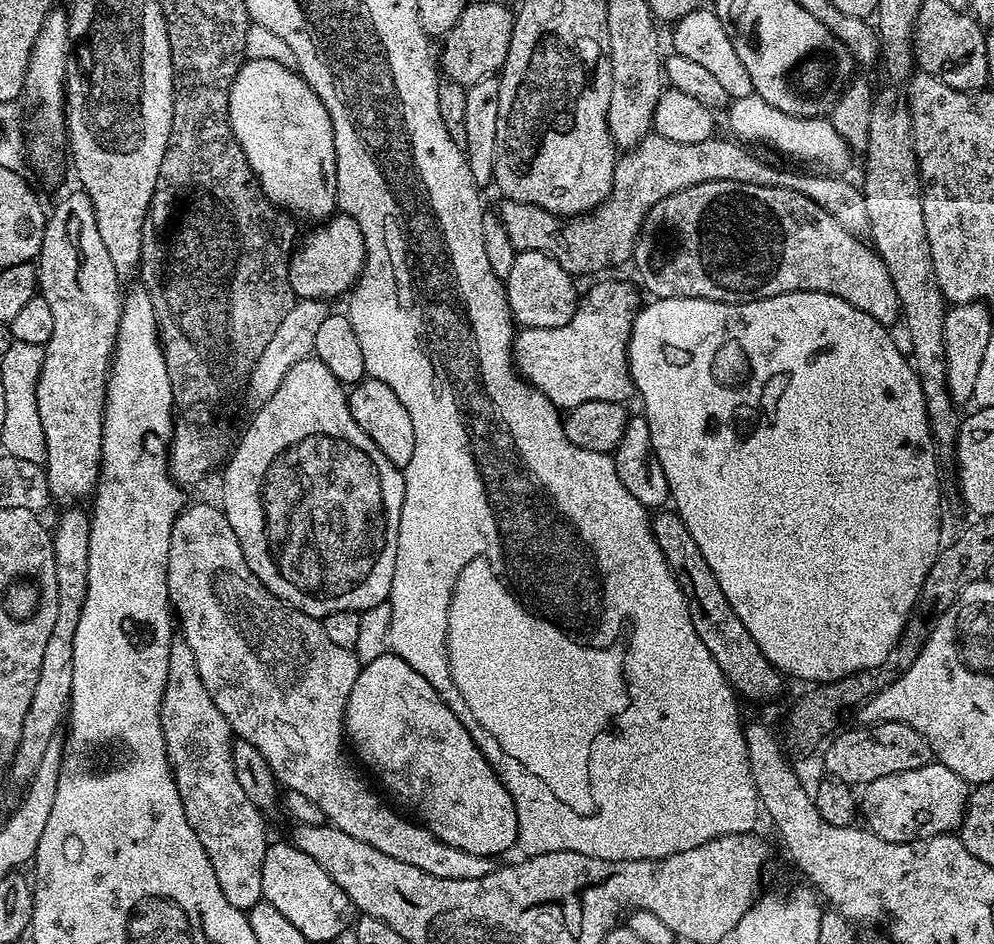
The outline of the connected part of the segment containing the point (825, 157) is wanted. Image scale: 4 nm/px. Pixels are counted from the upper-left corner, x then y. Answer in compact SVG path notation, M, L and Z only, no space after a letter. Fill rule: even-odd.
M755 94L746 98L732 100L727 105L728 124L732 127L731 135L744 142L761 140L788 156L801 156L804 160L817 160L824 170L840 170L848 164L849 153L843 139L837 134L831 119L811 116L802 118L794 114L782 114L782 110L774 110L770 102L766 102ZM741 136L741 137L740 137ZM845 152L845 153L844 153Z

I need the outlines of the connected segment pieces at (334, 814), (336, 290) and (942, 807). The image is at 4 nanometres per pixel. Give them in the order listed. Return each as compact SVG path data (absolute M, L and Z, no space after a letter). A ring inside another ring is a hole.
M189 503L181 508L180 515L174 522L172 533L170 534L168 599L171 600L173 609L180 610L180 607L184 604L184 596L190 595L192 584L196 584L196 636L200 640L213 640L216 644L193 643L192 653L194 654L194 662L198 662L198 674L202 678L210 698L214 698L214 706L218 706L218 710L222 710L222 714L226 718L228 725L231 726L233 733L239 739L250 742L250 746L254 746L254 750L258 750L258 754L262 754L262 758L266 758L268 769L276 775L277 781L285 789L296 790L303 797L310 799L313 804L322 810L327 823L346 834L350 834L350 838L358 838L358 842L366 842L366 846L374 846L374 850L382 850L382 854L390 854L390 858L398 858L398 862L410 862L410 866L418 866L418 870L426 870L426 874L437 876L438 878L482 878L486 874L490 874L494 867L493 857L466 854L462 850L442 842L427 826L417 822L415 819L407 818L408 820L403 820L394 809L387 808L376 797L375 790L348 765L348 760L344 757L344 748L346 752L344 711L346 710L346 702L350 698L350 690L354 690L354 682L358 678L362 667L360 660L356 657L353 649L343 648L334 642L330 642L330 637L326 634L323 623L317 617L298 610L294 605L288 604L270 590L266 590L266 586L262 586L262 582L258 582L254 570L250 570L250 566L246 562L246 554L242 554L242 546L238 542L238 534L234 534L234 530L230 530L230 522L224 517L223 511L217 505L215 508L212 504L191 504Z
M333 214L313 228L316 229L305 240L303 237L299 241L288 262L290 286L301 300L328 300L340 295L343 297L359 280L360 272L364 269L362 230L358 222L354 222L354 218L343 214Z
M933 762L918 770L878 778L867 784L863 792L862 816L868 819L870 831L886 842L909 844L912 840L955 833L964 821L970 786L954 770Z

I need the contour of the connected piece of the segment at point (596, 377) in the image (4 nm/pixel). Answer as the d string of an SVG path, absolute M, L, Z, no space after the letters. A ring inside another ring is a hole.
M604 280L588 293L579 297L576 313L566 326L553 328L520 328L512 341L514 367L533 388L537 388L550 402L561 410L577 408L582 402L602 400L628 402L634 396L632 375L628 369L628 343L632 323L641 307L642 300L636 297L636 288L624 280Z

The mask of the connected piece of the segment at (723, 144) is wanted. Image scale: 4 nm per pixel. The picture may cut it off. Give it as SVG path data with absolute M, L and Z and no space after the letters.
M650 134L640 145L637 146L637 148L627 149L627 151L625 151L623 155L617 159L616 169L612 175L612 189L610 190L607 198L605 198L605 200L600 203L598 207L592 209L591 212L585 212L578 216L570 216L565 218L562 216L556 216L552 212L547 212L545 208L539 208L536 204L523 204L517 200L505 199L503 201L504 205L502 205L501 208L498 208L500 221L504 224L504 228L506 230L506 234L510 238L510 242L515 246L517 250L521 252L541 252L547 256L552 256L556 261L558 261L558 263L561 264L563 268L566 269L567 272L573 274L579 274L579 272L600 272L603 270L603 268L612 268L615 266L615 264L626 263L627 260L629 263L629 261L633 259L634 253L636 251L636 239L640 233L642 222L646 218L646 214L649 210L651 210L651 208L658 206L658 202L662 202L662 198L666 198L670 194L674 194L678 190L686 190L690 186L698 186L702 182L714 182L715 180L733 180L734 182L750 182L751 184L758 184L760 186L789 188L798 194L802 194L806 198L810 198L810 202L814 202L818 206L822 206L822 210L826 210L826 214L830 214L834 218L838 218L838 222L842 222L842 226L846 231L854 232L857 234L864 234L869 231L869 224L867 222L866 216L866 202L864 201L864 196L861 192L861 189L857 187L855 183L852 185L848 180L839 180L839 178L836 177L839 175L836 174L820 174L824 176L803 176L803 174L800 172L787 172L787 170L784 168L775 168L774 165L767 164L767 162L764 160L759 160L759 158L756 157L750 149L748 149L751 147L745 146L743 143L737 142L735 139L727 139L728 140L719 140L719 138L713 138L711 140L703 140L697 144L691 144L690 142L670 142L670 138L662 138L661 136Z

